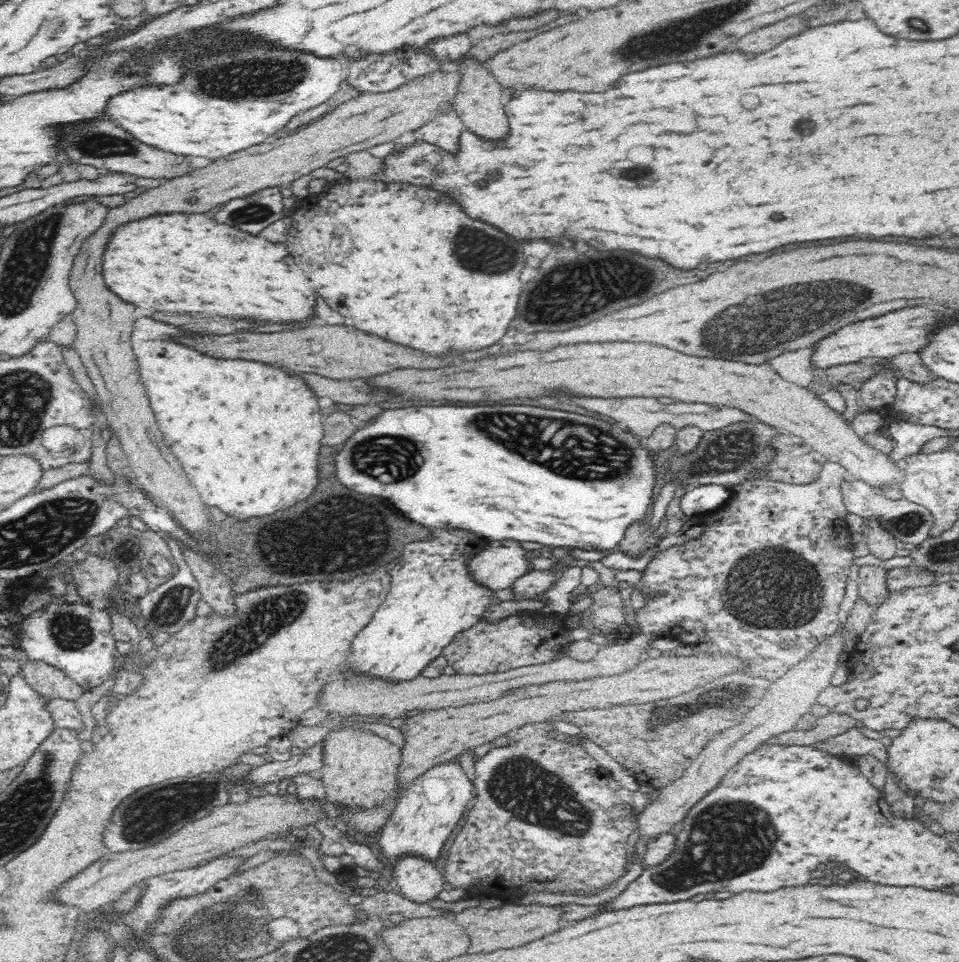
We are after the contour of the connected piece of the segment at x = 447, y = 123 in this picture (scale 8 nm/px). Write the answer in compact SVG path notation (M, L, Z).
M452 106L452 109L448 109L414 131L414 136L418 141L440 146L444 150L450 150L450 154L456 154L462 132L464 132L464 124Z

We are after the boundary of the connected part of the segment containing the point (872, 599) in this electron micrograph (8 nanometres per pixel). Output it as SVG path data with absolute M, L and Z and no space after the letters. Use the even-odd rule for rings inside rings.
M863 564L858 567L858 578L860 596L873 606L881 605L889 596L886 588L887 569L880 566Z

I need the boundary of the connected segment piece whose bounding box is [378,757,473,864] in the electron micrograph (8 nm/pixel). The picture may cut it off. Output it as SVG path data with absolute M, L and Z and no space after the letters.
M458 757L428 768L408 784L397 798L388 822L378 835L382 852L390 864L406 854L423 856L432 862L439 858L440 848L452 834L454 826L460 822L468 802L473 798L472 790L473 782L468 779Z

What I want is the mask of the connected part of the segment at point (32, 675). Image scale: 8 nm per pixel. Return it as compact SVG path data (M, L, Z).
M22 660L19 672L36 692L50 699L76 701L85 691L61 670L42 661Z

